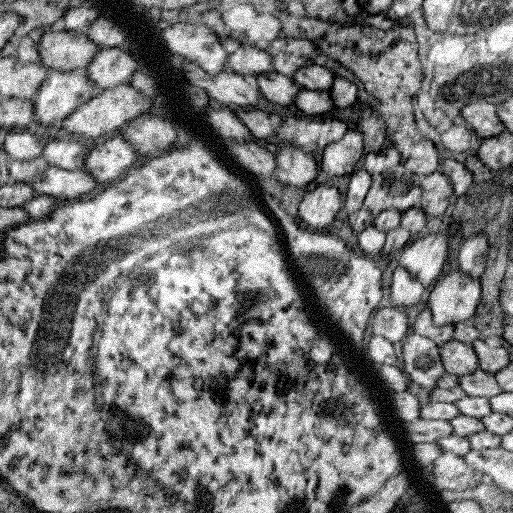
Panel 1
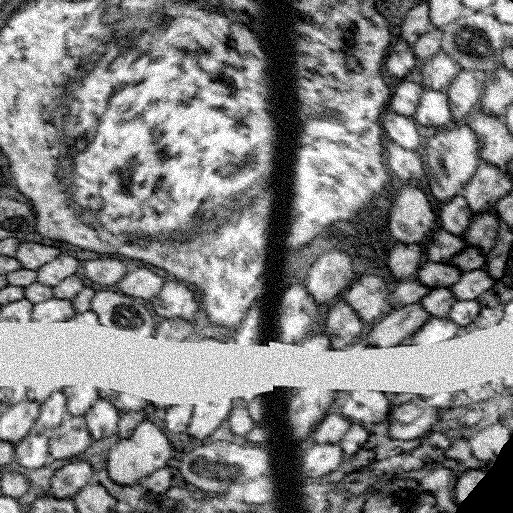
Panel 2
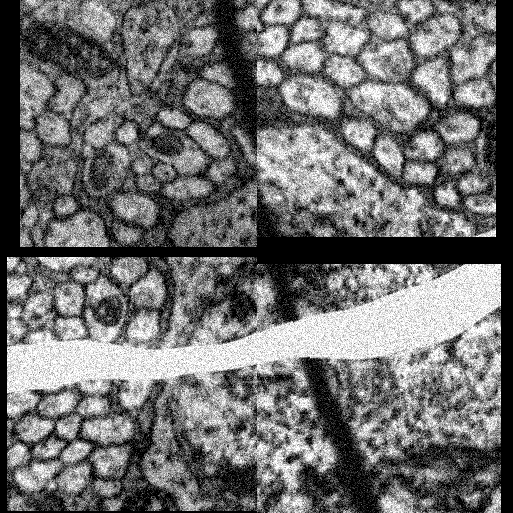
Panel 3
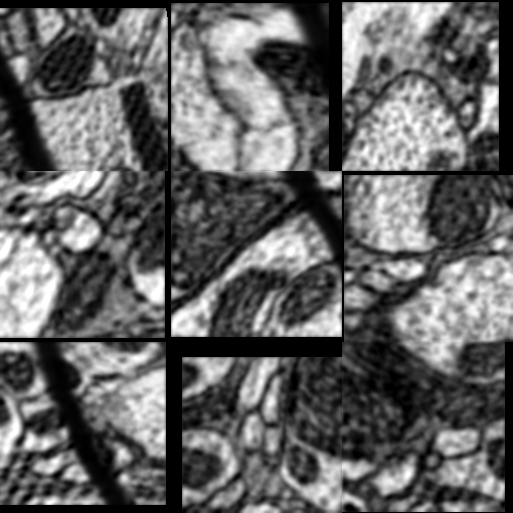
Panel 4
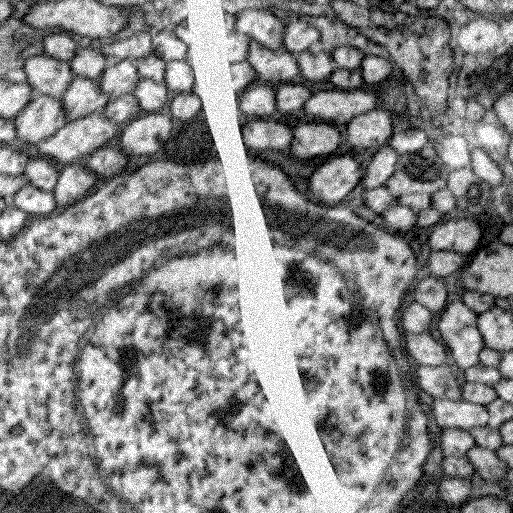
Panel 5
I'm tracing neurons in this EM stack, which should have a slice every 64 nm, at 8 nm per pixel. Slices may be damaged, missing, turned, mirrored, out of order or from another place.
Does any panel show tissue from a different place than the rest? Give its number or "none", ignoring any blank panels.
4

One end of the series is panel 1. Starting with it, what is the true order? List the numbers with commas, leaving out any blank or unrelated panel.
1, 5, 3, 2

